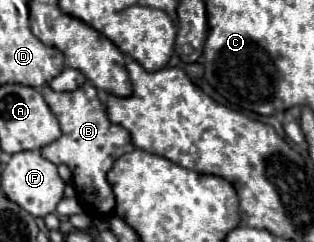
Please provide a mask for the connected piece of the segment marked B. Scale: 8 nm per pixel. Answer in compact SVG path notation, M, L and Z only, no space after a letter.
M84 84L74 92L54 92L50 86L42 88L42 96L54 116L60 122L62 136L52 144L46 144L40 154L48 158L52 164L66 164L72 170L72 182L76 188L76 196L90 216L106 216L114 210L114 194L106 180L106 172L112 168L114 160L122 154L135 149L128 130L116 126L106 116L106 106L102 98L98 98L98 90L92 84Z

